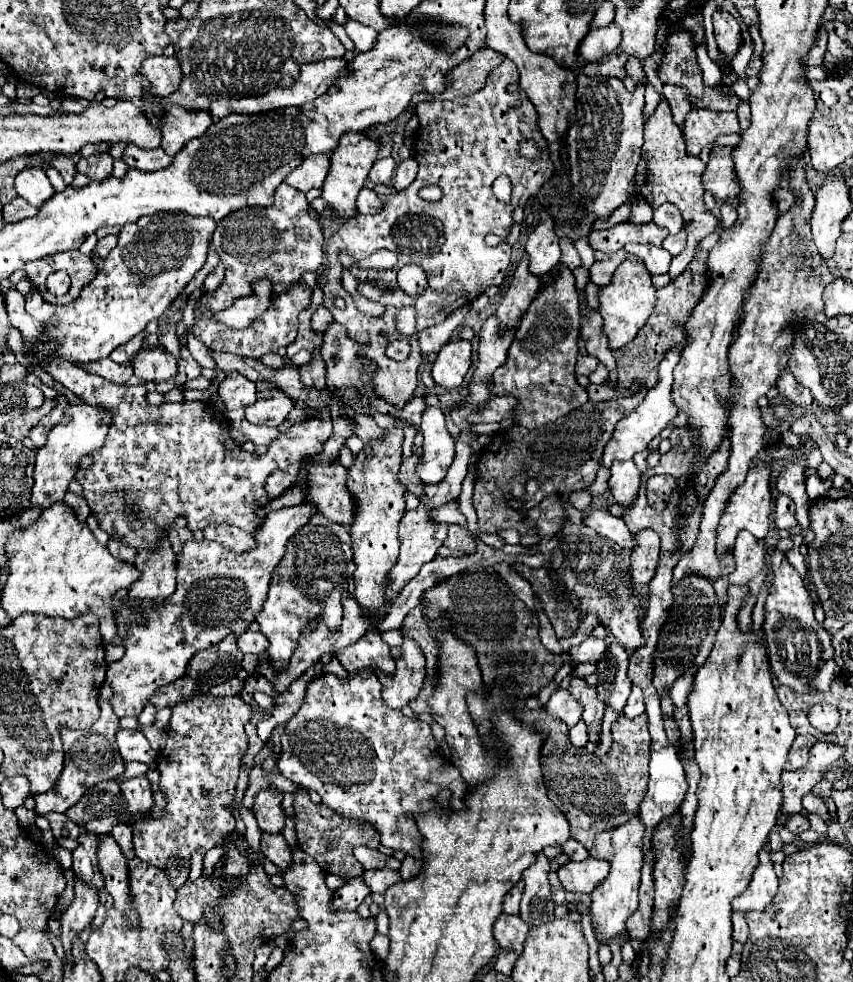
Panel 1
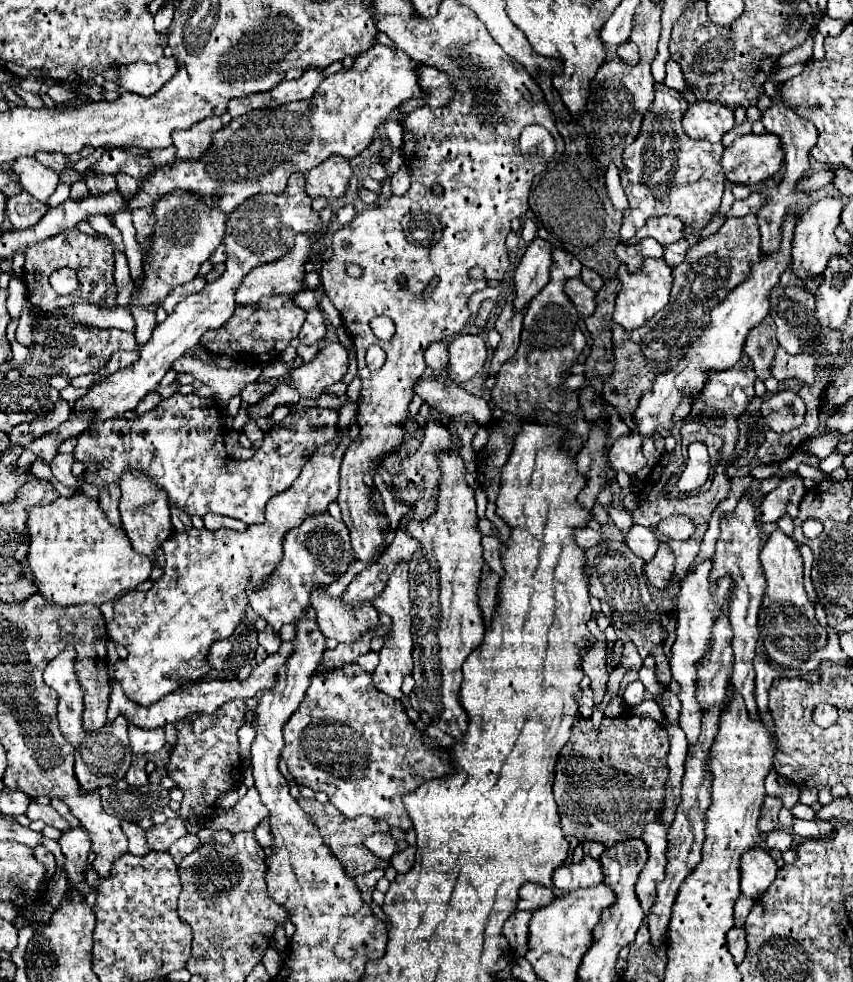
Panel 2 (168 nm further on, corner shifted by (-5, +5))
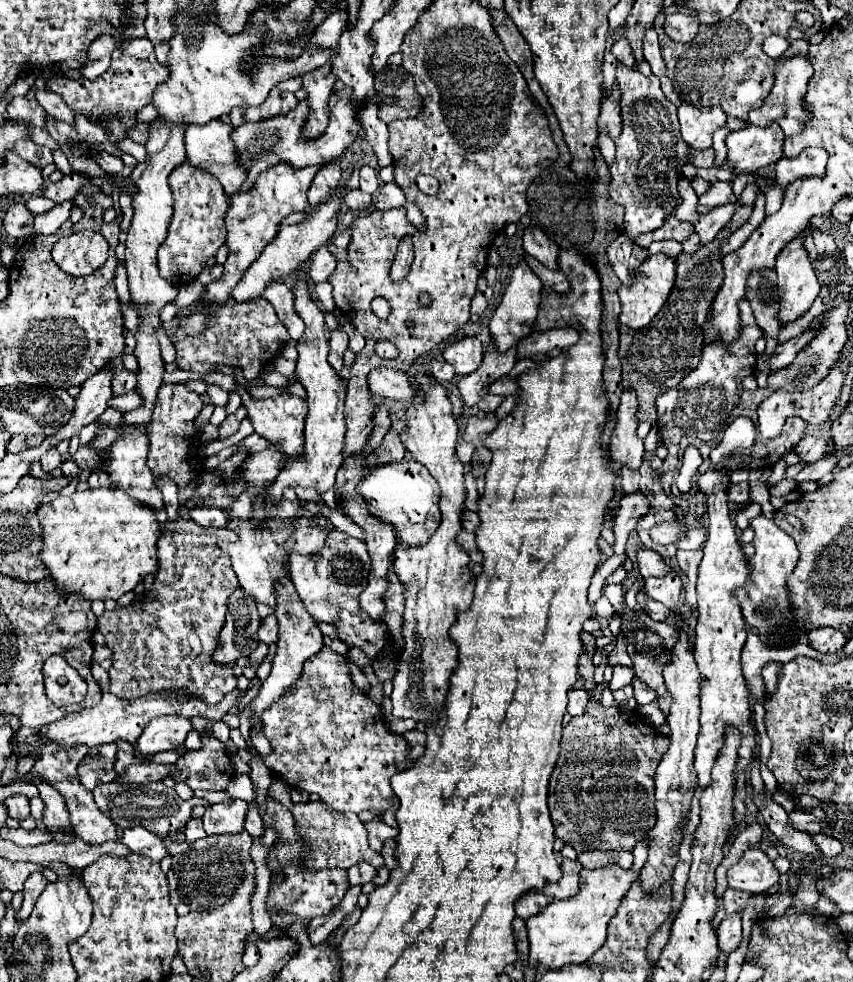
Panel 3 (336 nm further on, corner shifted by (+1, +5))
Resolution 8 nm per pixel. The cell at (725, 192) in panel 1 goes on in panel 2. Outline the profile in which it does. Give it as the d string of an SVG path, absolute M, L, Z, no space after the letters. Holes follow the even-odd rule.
M742 135L730 147L724 149L722 169L728 183L754 187L782 167L784 155L780 149L780 139L776 135Z

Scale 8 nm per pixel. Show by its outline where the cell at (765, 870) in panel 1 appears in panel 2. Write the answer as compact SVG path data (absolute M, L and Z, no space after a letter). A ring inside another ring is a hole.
M754 847L740 859L740 891L744 897L760 897L776 879L776 861L766 849Z

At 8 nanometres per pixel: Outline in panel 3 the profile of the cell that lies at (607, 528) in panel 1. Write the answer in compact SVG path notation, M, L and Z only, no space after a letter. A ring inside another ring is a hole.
M650 549L638 551L636 559L638 559L638 571L644 579L646 577L666 577L666 573L672 571L672 567L668 567L666 561L656 551L650 551Z

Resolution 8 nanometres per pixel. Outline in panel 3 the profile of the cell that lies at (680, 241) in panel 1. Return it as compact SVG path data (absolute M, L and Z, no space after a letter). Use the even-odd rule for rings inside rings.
M658 241L658 243L652 243L648 247L648 253L650 255L664 253L664 255L670 255L670 257L678 257L682 253L682 245L676 243L676 241Z

